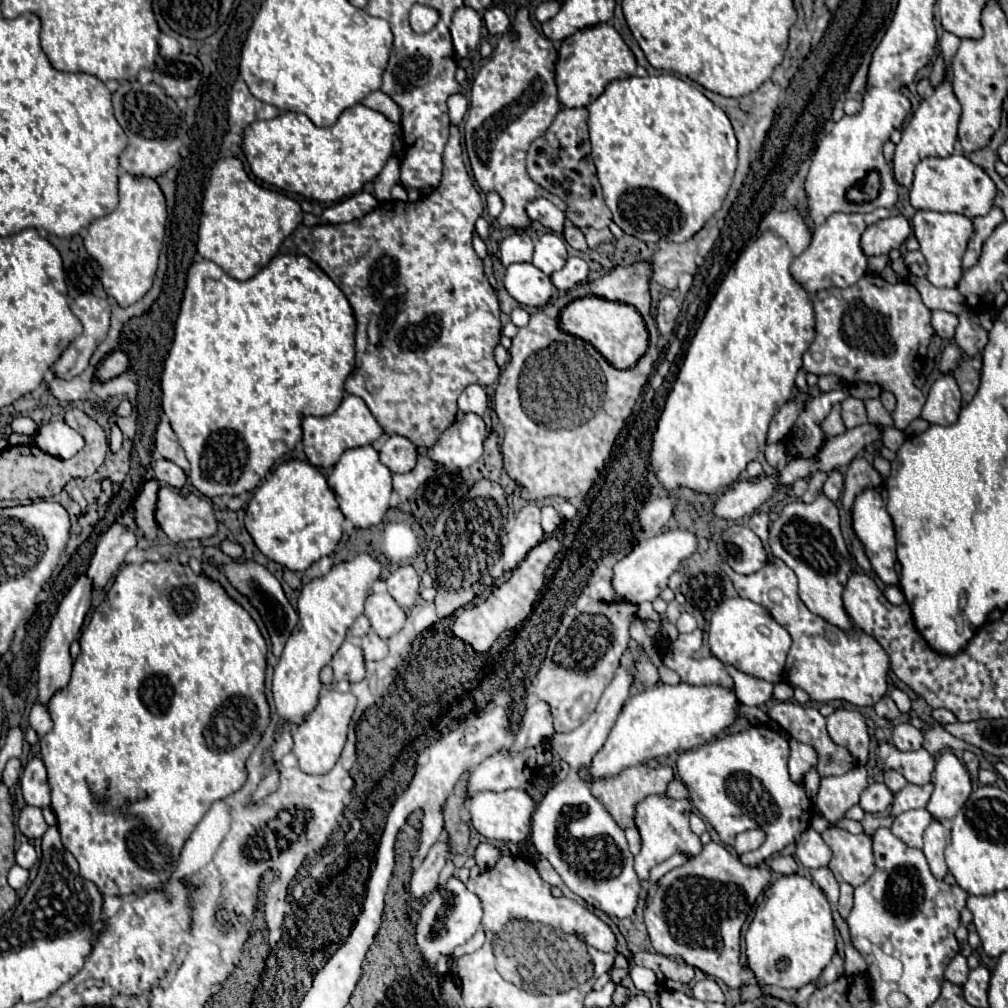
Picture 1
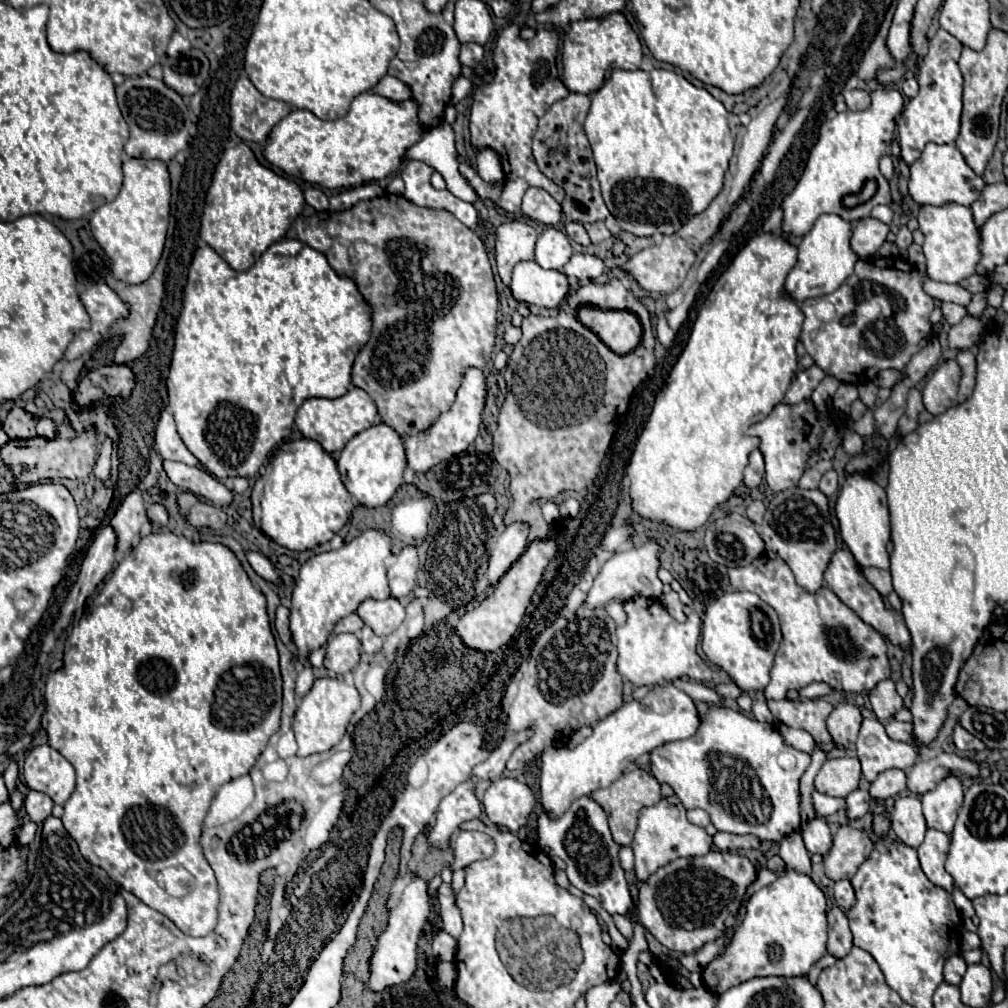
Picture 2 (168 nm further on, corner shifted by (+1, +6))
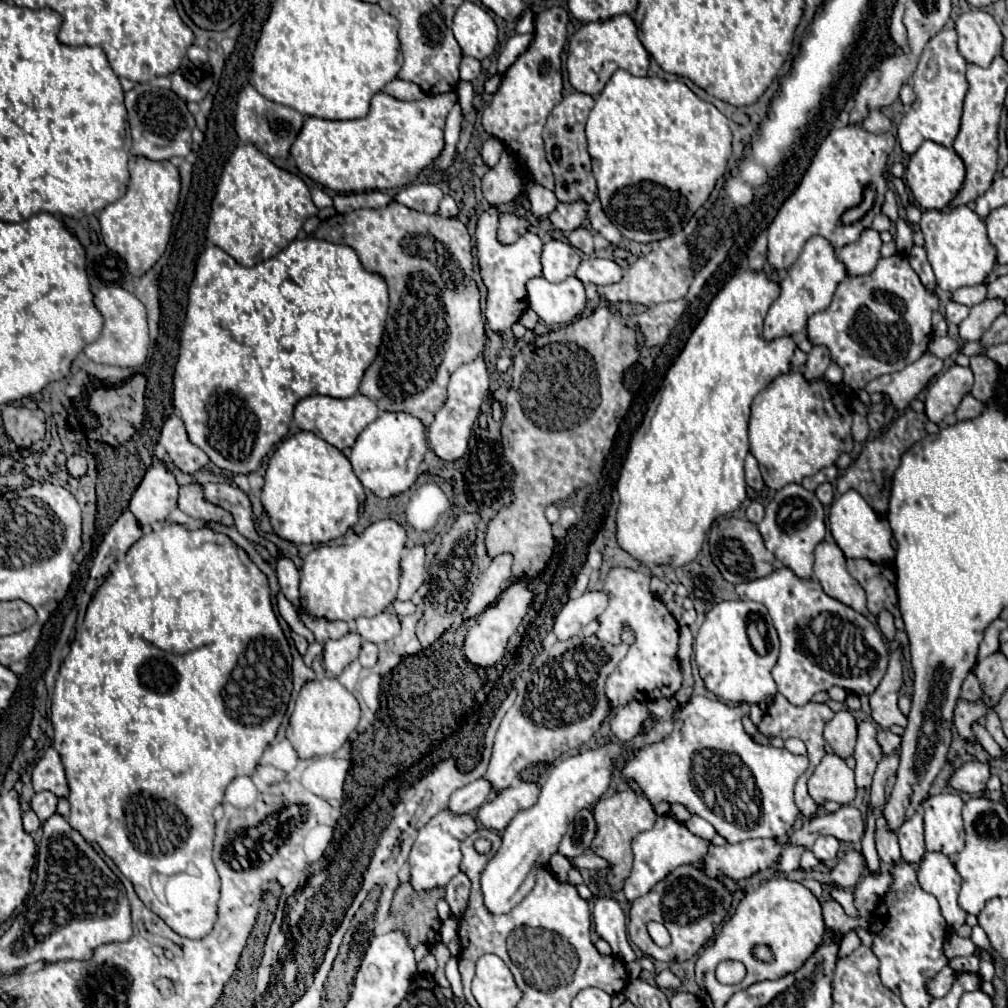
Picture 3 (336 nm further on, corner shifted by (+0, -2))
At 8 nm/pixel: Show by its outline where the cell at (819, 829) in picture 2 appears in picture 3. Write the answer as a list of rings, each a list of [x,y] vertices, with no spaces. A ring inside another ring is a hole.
[[[819,836],[815,840],[815,844],[811,846],[811,852],[821,862],[835,860],[837,858],[837,852],[839,852],[839,840],[835,836]]]

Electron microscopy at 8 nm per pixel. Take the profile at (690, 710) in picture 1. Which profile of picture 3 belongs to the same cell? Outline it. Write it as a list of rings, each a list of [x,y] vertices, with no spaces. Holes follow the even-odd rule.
[[[659,698],[649,702],[649,712],[655,716],[653,730],[649,734],[637,734],[631,742],[625,746],[621,744],[609,744],[601,746],[599,750],[589,750],[577,756],[571,756],[567,760],[561,760],[553,770],[549,780],[541,786],[541,796],[535,806],[521,810],[505,828],[501,836],[501,848],[495,852],[495,856],[489,860],[485,870],[481,872],[481,894],[483,904],[491,914],[505,914],[511,908],[515,908],[535,886],[535,872],[549,862],[549,858],[557,852],[557,846],[563,838],[563,832],[567,832],[569,822],[573,816],[583,810],[591,808],[603,792],[609,788],[611,772],[615,766],[615,758],[625,750],[639,750],[645,744],[657,742],[663,736],[667,736],[673,728],[671,716],[677,710],[675,698]]]

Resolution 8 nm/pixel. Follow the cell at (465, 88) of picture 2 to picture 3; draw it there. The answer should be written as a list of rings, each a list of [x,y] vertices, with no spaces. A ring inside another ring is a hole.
[[[379,92],[373,96],[371,110],[365,118],[307,118],[301,134],[291,146],[291,158],[303,174],[335,192],[403,188],[443,152],[445,118],[455,100],[455,92],[425,96],[417,102],[403,102],[385,92]]]

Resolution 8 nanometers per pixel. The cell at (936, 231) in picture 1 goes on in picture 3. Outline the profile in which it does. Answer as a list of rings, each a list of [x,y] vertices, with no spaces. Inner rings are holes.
[[[969,206],[953,208],[949,214],[941,210],[927,210],[923,212],[919,226],[925,236],[927,258],[933,266],[933,272],[937,276],[937,286],[941,290],[955,292],[957,288],[963,288],[963,286],[983,284],[985,278],[995,268],[997,252],[987,238],[985,220],[977,216]]]

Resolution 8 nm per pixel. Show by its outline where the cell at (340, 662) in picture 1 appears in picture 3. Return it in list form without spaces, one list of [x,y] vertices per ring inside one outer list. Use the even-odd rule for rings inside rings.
[[[349,632],[339,640],[327,640],[323,648],[323,668],[325,672],[339,676],[345,666],[349,666],[361,650],[361,636],[357,632]]]

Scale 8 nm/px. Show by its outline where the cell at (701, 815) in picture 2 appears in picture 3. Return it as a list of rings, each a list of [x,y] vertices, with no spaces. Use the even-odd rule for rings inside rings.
[[[693,816],[685,826],[687,826],[695,836],[699,836],[699,838],[703,838],[703,840],[709,840],[709,842],[711,842],[711,838],[717,834],[715,828],[713,828],[707,820],[703,820],[703,818],[699,818],[699,816]]]

